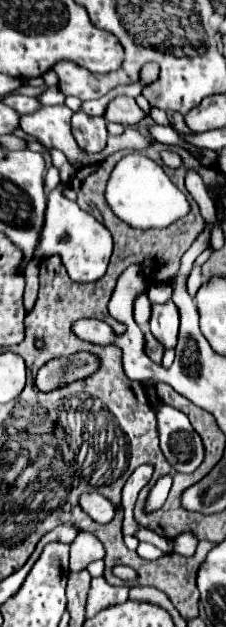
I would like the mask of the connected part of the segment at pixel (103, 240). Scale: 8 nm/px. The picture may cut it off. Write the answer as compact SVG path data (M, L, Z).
M60 183L54 191L48 193L46 223L42 229L40 245L36 249L36 257L46 259L50 255L60 255L72 281L89 283L105 275L112 255L112 237L100 221L96 221L88 211L82 211L78 203L64 197L66 187L66 183Z

